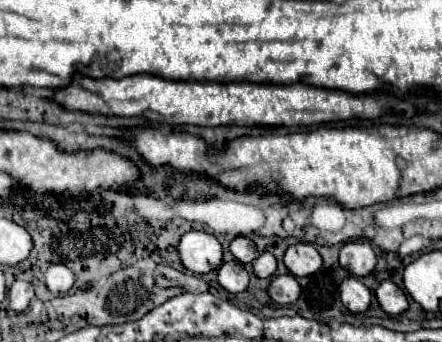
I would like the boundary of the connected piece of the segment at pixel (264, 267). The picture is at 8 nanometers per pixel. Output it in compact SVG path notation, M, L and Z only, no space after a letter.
M269 251L259 253L257 259L253 261L253 273L257 277L271 277L275 273L275 269L277 269L277 261L275 261L273 253L269 253Z

